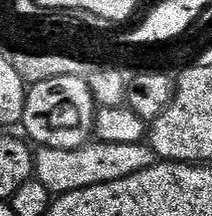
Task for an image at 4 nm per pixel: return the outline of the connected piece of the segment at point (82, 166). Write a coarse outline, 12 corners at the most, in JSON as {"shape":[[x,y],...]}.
{"shape":[[151,145],[39,147],[35,179],[54,196],[121,181],[158,162]]}

